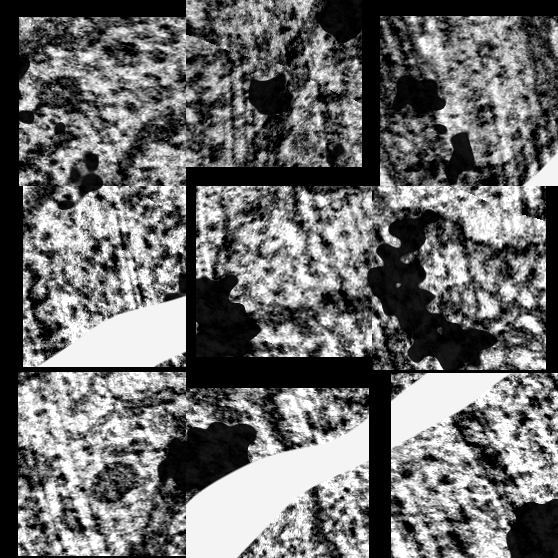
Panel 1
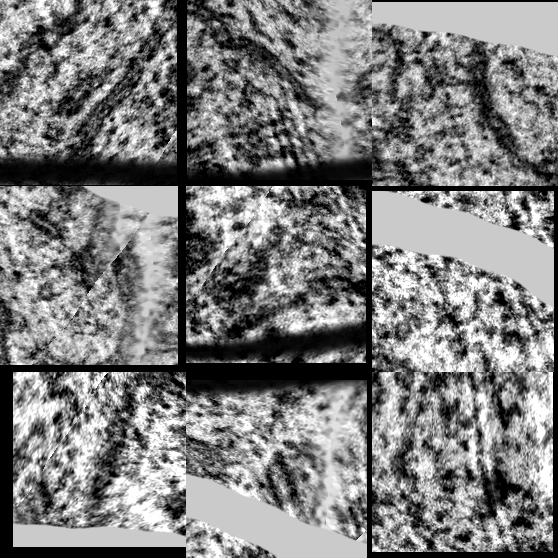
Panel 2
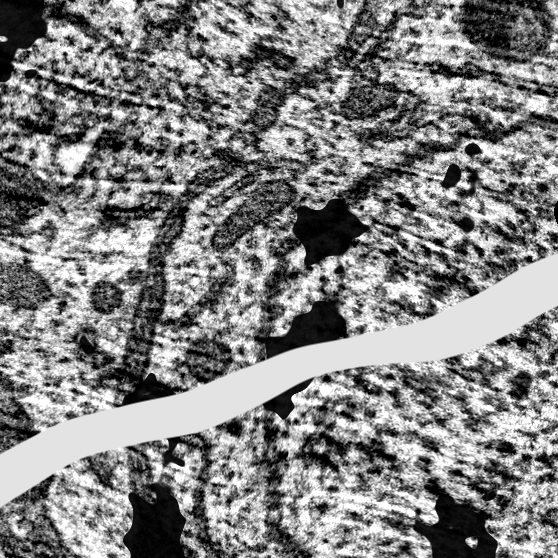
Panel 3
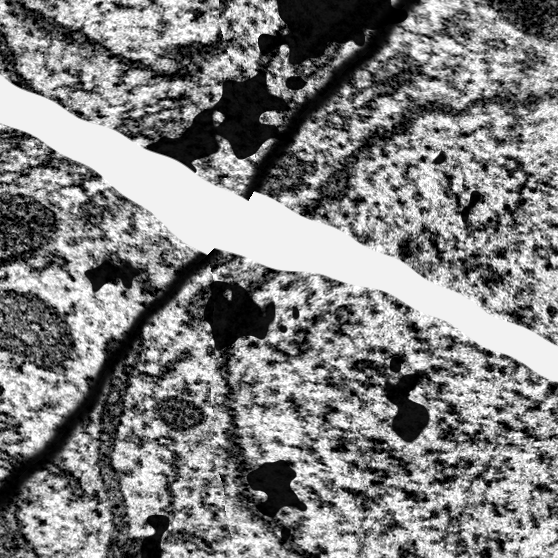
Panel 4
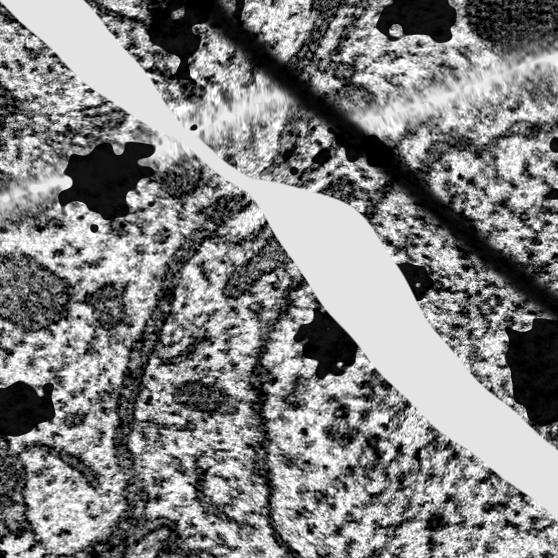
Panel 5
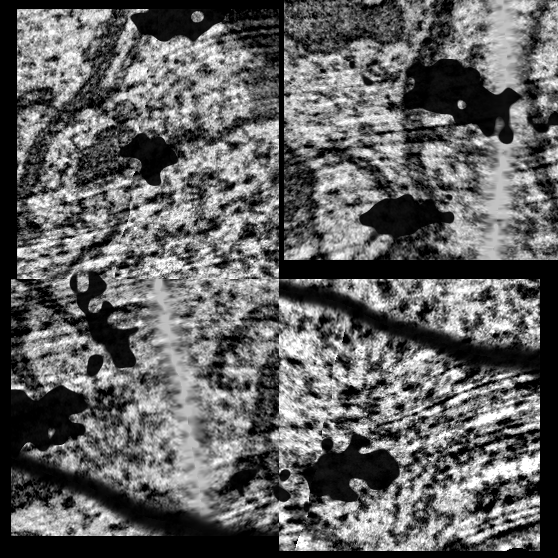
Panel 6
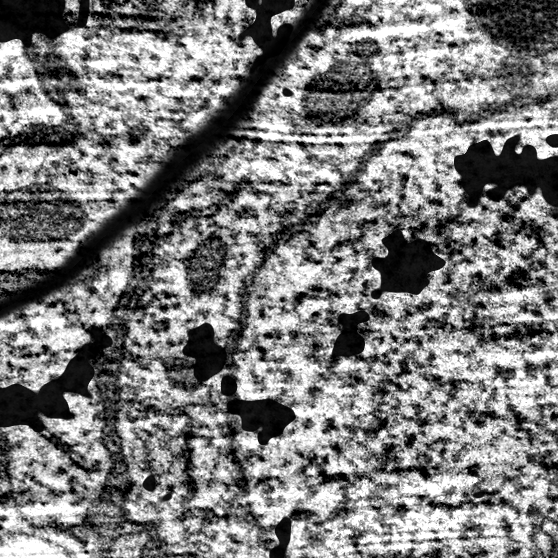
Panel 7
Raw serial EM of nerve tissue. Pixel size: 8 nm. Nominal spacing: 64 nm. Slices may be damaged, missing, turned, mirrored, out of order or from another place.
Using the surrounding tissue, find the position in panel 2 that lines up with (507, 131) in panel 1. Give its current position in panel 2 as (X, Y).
(102, 332)

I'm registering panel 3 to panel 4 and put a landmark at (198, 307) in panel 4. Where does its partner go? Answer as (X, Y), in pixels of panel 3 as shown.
(223, 236)

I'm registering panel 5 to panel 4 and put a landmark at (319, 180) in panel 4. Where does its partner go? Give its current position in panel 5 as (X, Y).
(372, 195)

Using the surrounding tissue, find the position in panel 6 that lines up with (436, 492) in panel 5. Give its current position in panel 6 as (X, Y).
(417, 430)

